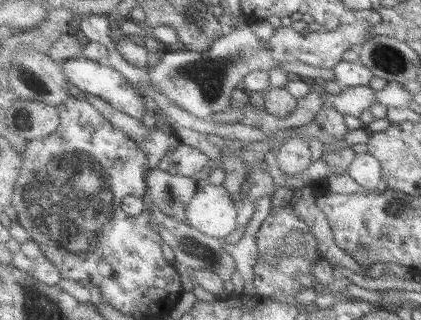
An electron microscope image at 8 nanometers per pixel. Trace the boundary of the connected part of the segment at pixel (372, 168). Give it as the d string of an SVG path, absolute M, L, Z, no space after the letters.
M368 152L357 154L347 174L363 191L379 192L384 188L380 162Z

